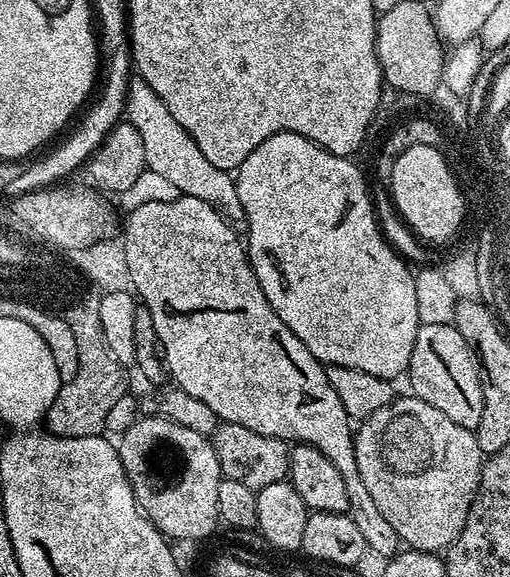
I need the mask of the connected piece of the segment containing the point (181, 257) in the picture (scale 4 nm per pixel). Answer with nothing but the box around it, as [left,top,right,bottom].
[121,195,401,561]

